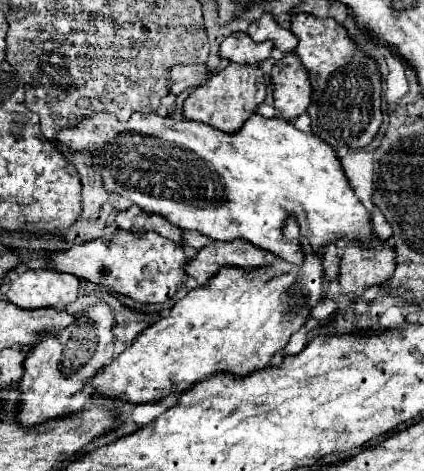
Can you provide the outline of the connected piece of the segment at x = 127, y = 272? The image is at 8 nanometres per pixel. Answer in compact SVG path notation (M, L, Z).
M157 232L145 234L117 234L117 238L97 238L79 246L71 246L65 252L49 256L55 270L75 274L81 280L101 284L115 294L129 296L141 304L161 304L175 296L185 282L187 256L183 246L169 242Z

